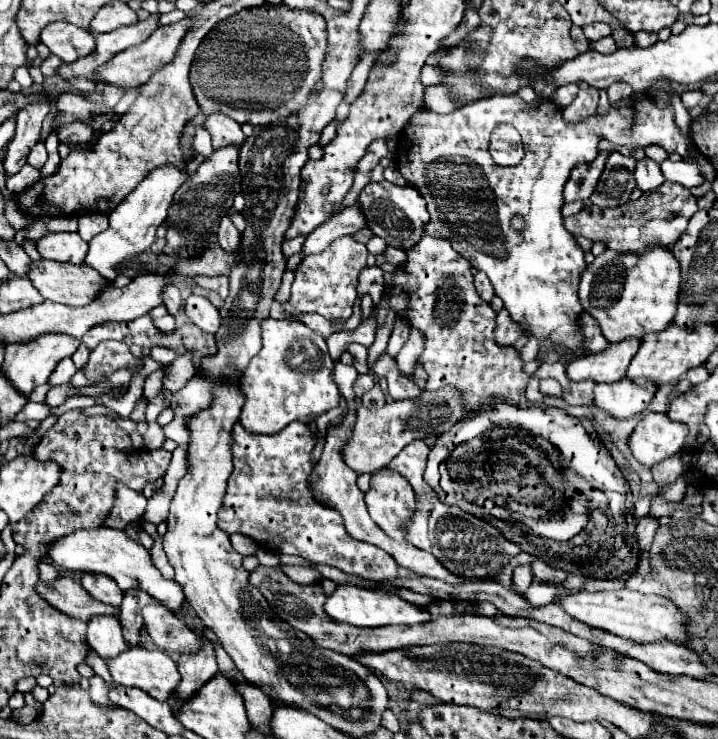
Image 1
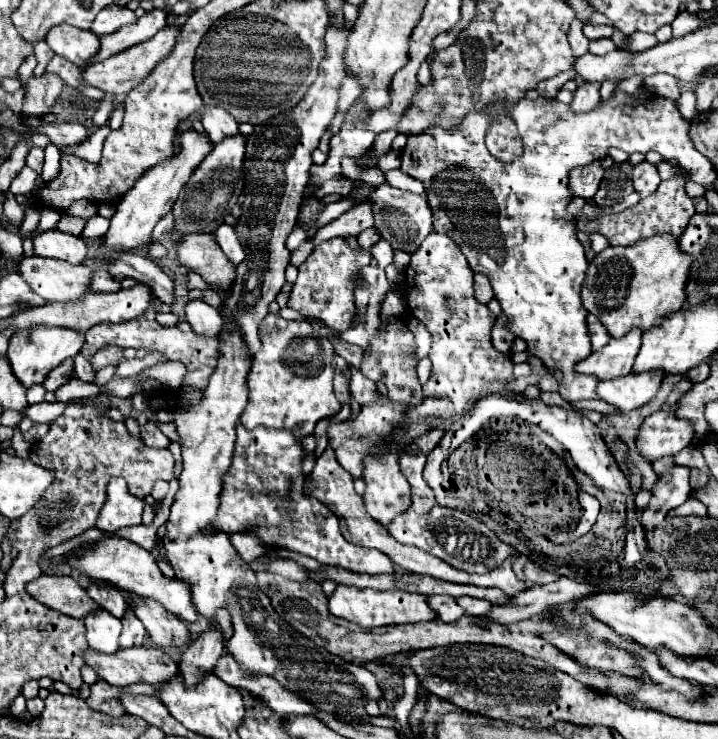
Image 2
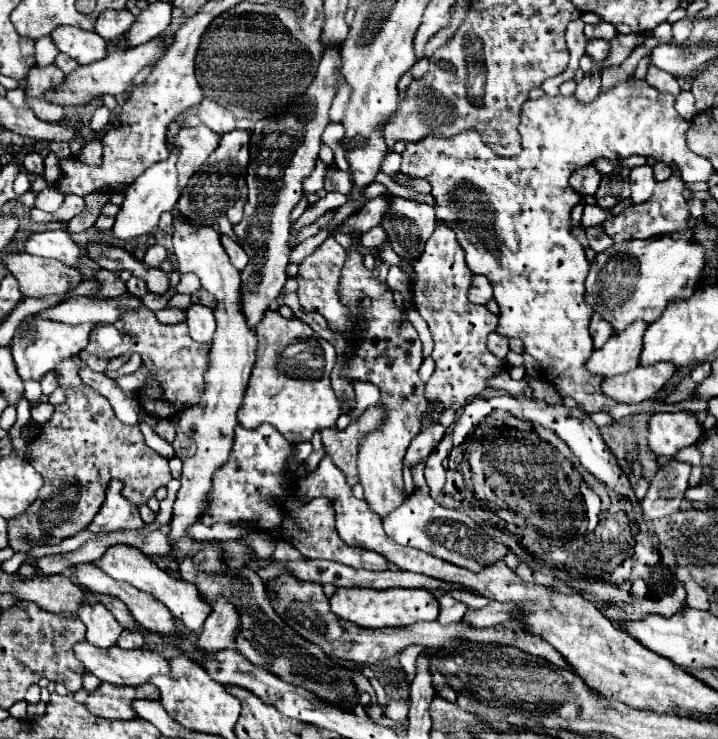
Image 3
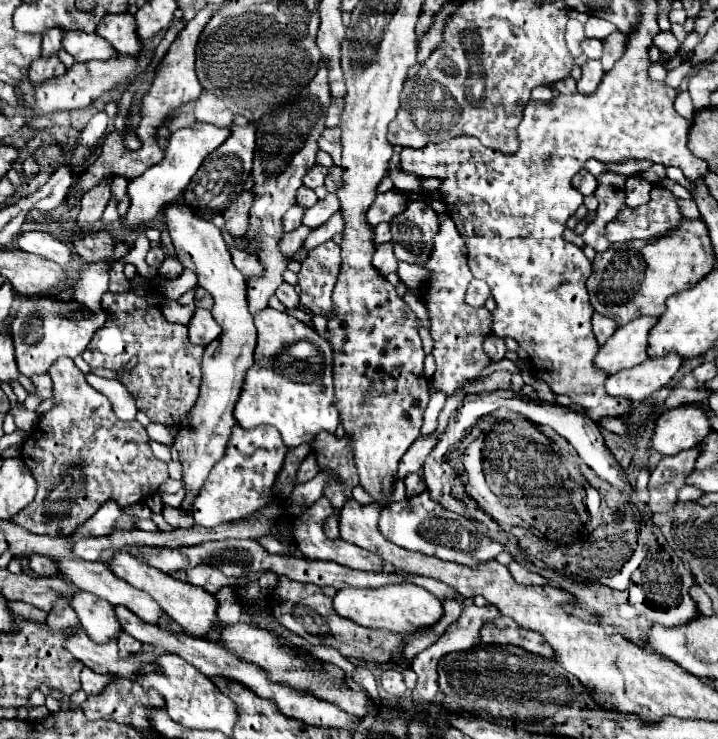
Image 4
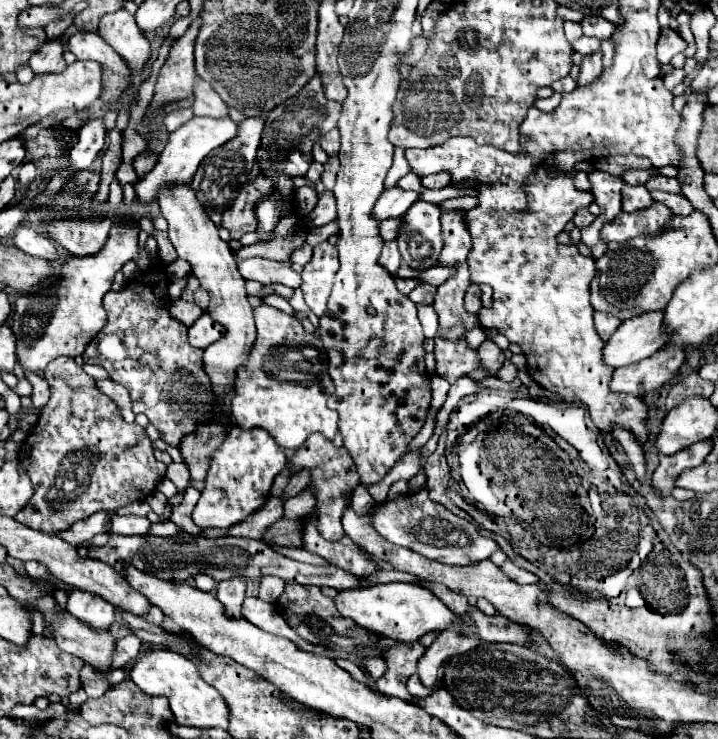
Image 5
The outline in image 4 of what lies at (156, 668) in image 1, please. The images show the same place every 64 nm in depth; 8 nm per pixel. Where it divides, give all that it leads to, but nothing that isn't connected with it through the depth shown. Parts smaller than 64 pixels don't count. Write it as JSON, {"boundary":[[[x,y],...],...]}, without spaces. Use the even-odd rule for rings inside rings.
{"boundary":[[[72,626],[66,630],[66,634],[68,634],[68,640],[64,642],[64,648],[96,674],[136,680],[138,672],[146,674],[154,670],[152,664],[144,664],[144,662],[138,664],[134,656],[120,660],[116,638],[112,638],[112,642],[106,642],[106,644],[96,644],[88,638],[88,634],[84,634],[82,626]]]}

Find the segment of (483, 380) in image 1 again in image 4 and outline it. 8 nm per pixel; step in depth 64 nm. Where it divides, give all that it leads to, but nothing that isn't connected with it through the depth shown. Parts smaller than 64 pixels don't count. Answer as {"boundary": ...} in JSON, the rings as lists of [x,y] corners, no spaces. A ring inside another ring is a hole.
{"boundary":[[[442,218],[440,230],[434,236],[434,250],[426,262],[426,268],[432,270],[434,280],[426,284],[428,294],[424,296],[424,304],[430,312],[432,328],[430,334],[434,338],[432,356],[436,360],[436,372],[430,380],[430,392],[442,390],[446,396],[452,396],[458,388],[464,386],[468,380],[476,380],[480,372],[490,364],[490,358],[482,350],[484,338],[492,332],[490,330],[490,312],[486,308],[472,308],[464,302],[464,294],[468,282],[472,280],[472,272],[468,270],[468,248],[466,242],[460,238],[456,224],[452,218]]]}

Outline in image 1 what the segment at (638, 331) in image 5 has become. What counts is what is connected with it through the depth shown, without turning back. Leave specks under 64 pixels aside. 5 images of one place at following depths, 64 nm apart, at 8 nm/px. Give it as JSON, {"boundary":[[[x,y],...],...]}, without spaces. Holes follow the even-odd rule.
{"boundary":[[[626,338],[624,342],[610,344],[606,350],[576,358],[566,368],[566,376],[574,382],[594,380],[594,382],[618,382],[626,376],[628,364],[640,346],[638,338]]]}

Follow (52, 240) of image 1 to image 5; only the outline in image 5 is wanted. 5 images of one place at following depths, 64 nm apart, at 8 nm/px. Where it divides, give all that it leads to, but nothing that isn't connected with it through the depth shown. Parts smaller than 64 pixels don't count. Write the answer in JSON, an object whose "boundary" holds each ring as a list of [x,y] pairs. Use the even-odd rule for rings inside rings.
{"boundary":[[[18,228],[14,234],[14,246],[26,254],[30,254],[32,258],[44,258],[44,260],[56,260],[58,258],[58,250],[56,244],[30,228]]]}

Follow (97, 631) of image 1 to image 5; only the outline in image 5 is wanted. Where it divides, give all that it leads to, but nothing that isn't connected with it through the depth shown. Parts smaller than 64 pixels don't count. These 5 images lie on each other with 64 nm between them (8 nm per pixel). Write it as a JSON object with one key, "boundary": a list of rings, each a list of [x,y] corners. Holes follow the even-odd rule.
{"boundary":[[[70,590],[66,610],[96,630],[108,630],[114,620],[114,606],[86,590]]]}

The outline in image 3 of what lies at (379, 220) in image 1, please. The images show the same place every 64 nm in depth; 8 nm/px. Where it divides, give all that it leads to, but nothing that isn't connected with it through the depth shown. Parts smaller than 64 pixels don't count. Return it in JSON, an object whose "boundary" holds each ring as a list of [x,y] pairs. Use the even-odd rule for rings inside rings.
{"boundary":[[[390,196],[390,214],[382,220],[388,242],[398,256],[414,262],[424,252],[424,242],[436,228],[436,212],[432,206]]]}

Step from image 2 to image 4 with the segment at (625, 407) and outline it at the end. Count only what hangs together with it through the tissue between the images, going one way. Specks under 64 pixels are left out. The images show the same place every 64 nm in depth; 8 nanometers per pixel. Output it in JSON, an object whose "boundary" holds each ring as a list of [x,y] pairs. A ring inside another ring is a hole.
{"boundary":[[[668,354],[668,358],[658,358],[656,362],[648,358],[640,366],[620,370],[620,374],[610,374],[606,380],[606,392],[610,396],[624,396],[628,400],[636,398],[636,402],[640,402],[652,392],[664,388],[680,366],[682,362],[676,354]]]}

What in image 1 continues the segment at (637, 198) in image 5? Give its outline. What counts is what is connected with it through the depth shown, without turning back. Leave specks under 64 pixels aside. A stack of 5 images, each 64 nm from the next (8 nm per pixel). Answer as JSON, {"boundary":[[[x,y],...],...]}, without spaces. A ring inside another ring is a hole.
{"boundary":[[[644,158],[644,160],[636,162],[634,178],[636,178],[636,186],[642,192],[652,192],[652,190],[656,190],[656,186],[660,186],[664,182],[660,166],[650,158]]]}

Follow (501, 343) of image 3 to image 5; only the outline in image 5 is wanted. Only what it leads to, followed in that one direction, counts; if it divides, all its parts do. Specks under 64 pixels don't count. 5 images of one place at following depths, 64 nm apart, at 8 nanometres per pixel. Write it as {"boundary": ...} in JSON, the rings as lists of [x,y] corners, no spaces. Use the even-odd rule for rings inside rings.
{"boundary":[[[486,340],[486,342],[478,348],[478,352],[480,352],[480,364],[482,364],[482,368],[486,370],[486,374],[488,374],[488,376],[496,376],[498,370],[502,368],[502,362],[504,362],[502,350],[500,350],[494,342]]]}

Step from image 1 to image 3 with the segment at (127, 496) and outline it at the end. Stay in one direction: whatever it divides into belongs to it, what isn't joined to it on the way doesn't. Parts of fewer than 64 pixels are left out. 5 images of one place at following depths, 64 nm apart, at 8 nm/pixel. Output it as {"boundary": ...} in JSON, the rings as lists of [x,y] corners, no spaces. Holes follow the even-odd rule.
{"boundary":[[[112,480],[106,490],[106,500],[100,512],[94,516],[94,520],[88,524],[86,530],[90,530],[92,534],[108,534],[120,528],[140,530],[146,526],[138,514],[138,508],[132,502],[128,502],[124,496],[120,496],[120,490],[122,482]]]}

